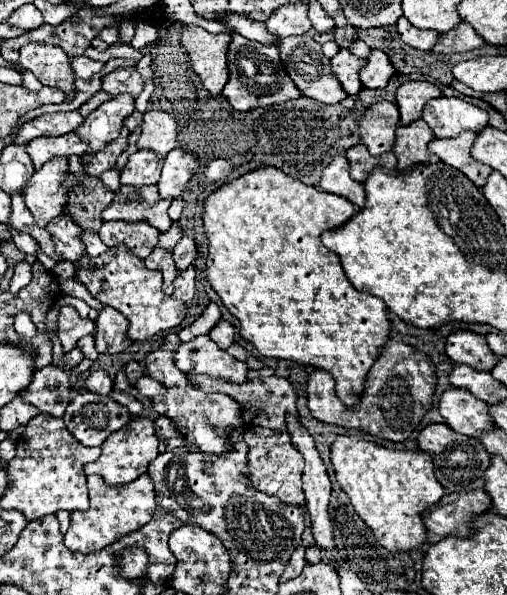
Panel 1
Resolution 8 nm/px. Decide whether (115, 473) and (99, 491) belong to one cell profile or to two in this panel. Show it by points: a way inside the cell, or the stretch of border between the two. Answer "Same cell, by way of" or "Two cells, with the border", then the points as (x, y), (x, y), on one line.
Two cells, with the border (87, 476), (93, 474), (101, 475), (108, 485), (116, 486), (131, 483), (147, 472)

